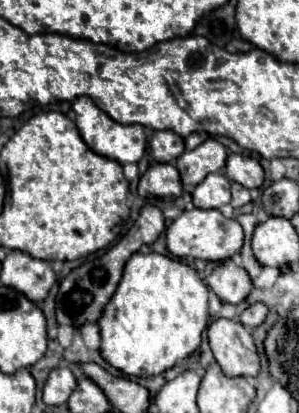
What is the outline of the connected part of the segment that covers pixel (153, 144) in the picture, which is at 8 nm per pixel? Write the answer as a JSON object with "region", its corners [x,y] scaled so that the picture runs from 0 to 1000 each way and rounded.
{"region":[[[542,315],[542,320],[522,320],[515,334],[502,339],[502,368],[508,378],[528,387],[528,392],[582,392],[609,368],[622,363],[615,354],[615,339],[569,320],[569,315]]]}

